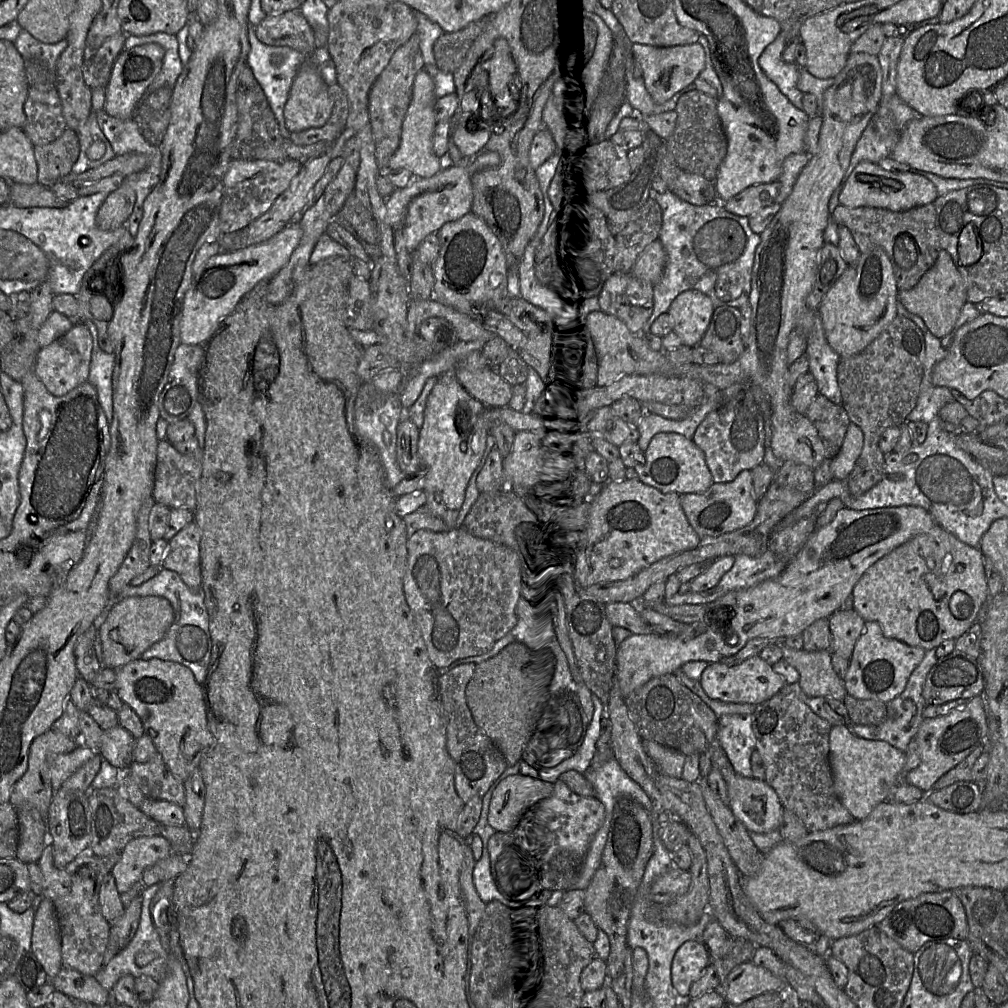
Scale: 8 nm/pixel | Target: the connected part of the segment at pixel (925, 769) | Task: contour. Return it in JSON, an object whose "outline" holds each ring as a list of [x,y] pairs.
{"outline":[[[983,696],[967,700],[962,706],[934,718],[924,718],[916,735],[920,764],[911,770],[906,780],[923,792],[930,792],[934,783],[960,763],[976,747],[983,744],[988,732],[986,702]]]}

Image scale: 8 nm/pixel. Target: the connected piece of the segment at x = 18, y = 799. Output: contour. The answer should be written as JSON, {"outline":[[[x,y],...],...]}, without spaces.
{"outline":[[[50,729],[36,737],[29,748],[27,770],[13,785],[9,803],[14,807],[19,805],[31,805],[38,810],[46,821],[46,816],[55,791],[50,779],[49,756],[69,753],[73,751],[79,743],[80,740],[72,739],[53,729]]]}

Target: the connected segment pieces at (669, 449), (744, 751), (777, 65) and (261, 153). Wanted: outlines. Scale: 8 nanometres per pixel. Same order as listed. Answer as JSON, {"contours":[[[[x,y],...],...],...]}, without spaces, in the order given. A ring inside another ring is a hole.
{"contours":[[[[662,432],[653,436],[644,452],[645,464],[634,468],[637,479],[662,493],[702,493],[713,483],[705,455],[692,439],[673,432]]],[[[752,714],[720,716],[717,741],[725,751],[735,773],[752,777],[751,755],[756,746]]],[[[779,33],[774,42],[769,44],[758,59],[765,75],[778,87],[779,91],[799,110],[803,109],[802,93],[797,88],[800,69],[795,62],[786,63],[782,52],[786,45],[786,37]]],[[[239,62],[236,67],[236,103],[238,109],[238,127],[230,146],[232,160],[271,160],[282,162],[288,159],[285,151],[285,139],[268,99],[256,80],[247,62]]]]}

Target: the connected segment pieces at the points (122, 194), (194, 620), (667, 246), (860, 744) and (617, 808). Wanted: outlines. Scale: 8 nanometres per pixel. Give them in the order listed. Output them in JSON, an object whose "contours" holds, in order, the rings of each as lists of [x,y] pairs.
{"contours":[[[[125,180],[122,185],[110,192],[96,215],[96,225],[103,231],[118,228],[126,222],[133,210],[136,193]]],[[[161,568],[157,575],[145,583],[137,586],[129,585],[118,595],[113,595],[106,606],[113,607],[124,599],[134,596],[164,597],[171,603],[174,610],[174,621],[165,636],[147,649],[141,658],[144,660],[158,658],[184,665],[192,671],[196,681],[202,684],[207,675],[212,653],[209,615],[204,603],[203,590],[191,590],[177,572]]],[[[653,186],[649,197],[655,200],[662,210],[663,223],[658,240],[666,251],[667,262],[660,282],[654,285],[653,311],[642,328],[642,334],[649,335],[653,322],[668,311],[671,303],[680,293],[687,290],[699,290],[709,296],[714,309],[719,306],[741,308],[749,304],[755,251],[761,242],[760,235],[754,233],[749,226],[749,217],[728,212],[720,202],[696,206],[680,199],[669,190],[666,193],[659,193]]],[[[835,725],[829,735],[829,764],[835,792],[855,820],[865,819],[879,803],[886,801],[890,787],[906,761],[905,752],[880,740],[868,740],[851,733],[845,725]]],[[[618,797],[612,810],[610,830],[601,863],[585,889],[585,912],[610,940],[610,954],[606,960],[608,980],[616,979],[624,973],[631,908],[653,851],[653,825],[650,813],[631,797]]]]}

